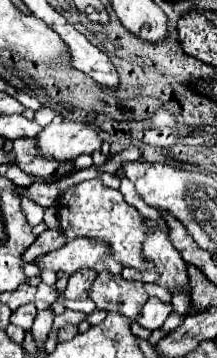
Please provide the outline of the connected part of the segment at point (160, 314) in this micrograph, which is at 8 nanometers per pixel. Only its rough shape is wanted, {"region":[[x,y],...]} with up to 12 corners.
{"region":[[149,298],[137,322],[157,330],[173,310],[157,298]]}

